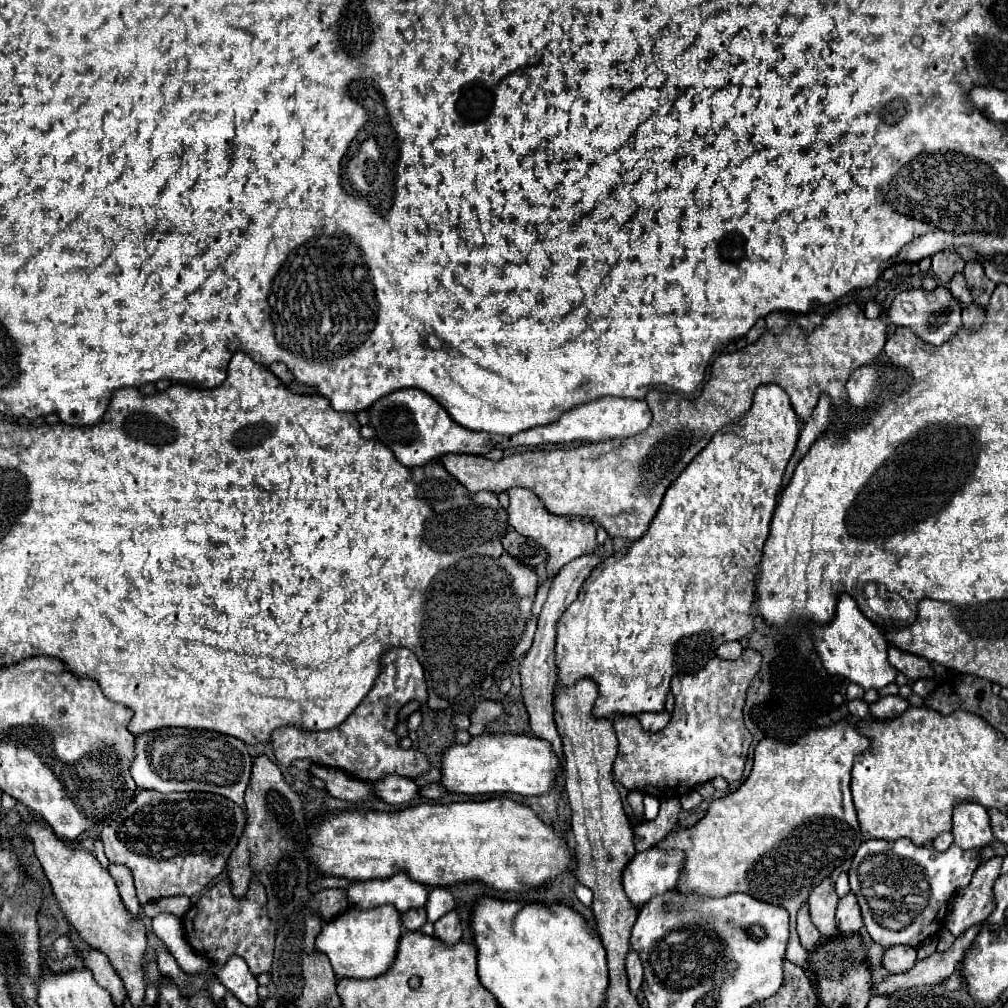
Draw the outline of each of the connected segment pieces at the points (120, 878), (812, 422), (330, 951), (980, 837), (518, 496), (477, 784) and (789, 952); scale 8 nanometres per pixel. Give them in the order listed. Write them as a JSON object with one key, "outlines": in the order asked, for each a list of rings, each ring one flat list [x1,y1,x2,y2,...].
{"outlines":[[[110,864,110,876,114,878,116,886,118,886,118,892,120,892,120,898,126,906,126,910,132,914,132,918,136,918,142,910,138,898,136,898,136,892,134,892,134,880,132,880,132,874,130,870,126,870,126,866,118,866,118,864]],[[822,394,820,400,818,400,818,404,816,404,816,408,814,408,814,412,812,412,812,416,802,424,800,440,798,440,798,446,796,446,794,456,792,456,790,462,788,462,788,470,786,470,786,474,784,474,784,484,782,484,782,486,786,486,786,484,790,482,798,460,808,452,808,448,814,444,814,440,830,426,830,422,832,422,832,410,830,410,830,408,832,408,832,406,830,406,828,394]],[[352,906,346,912,338,914,336,918,328,920,326,926,322,926,322,934,318,934,316,944,318,944,318,950,326,952,326,956,330,958,332,970,338,980,342,980,342,978,378,978,378,976,386,974,390,970,390,966,394,964,402,932,404,932,402,914,398,910,394,910,394,906,378,906,378,908,370,908,370,910,360,910,360,908]],[[974,802,958,804,954,808,952,822,954,844,958,844,962,850,982,850,996,840,990,828,988,810,984,806,978,806]],[[516,486,508,490,510,496,510,506,508,506,508,522,510,526,524,534,530,536,532,540,536,540,540,546,546,548,548,552,548,572,550,574,558,574,558,570,568,564,570,560,578,558,580,554,588,554,596,550,596,528,592,524,584,524,578,518,572,516,556,516,552,512,546,510,546,506,542,504,542,500,528,488]],[[482,734,468,744,456,744,442,758,440,784,450,792,462,794,520,794,542,796,548,794,556,782,560,758,552,750,552,744,518,734]],[[790,930,790,940,788,940,788,946,786,946,786,958,790,962,806,968,806,950,802,948,802,944,798,940,796,930]]]}

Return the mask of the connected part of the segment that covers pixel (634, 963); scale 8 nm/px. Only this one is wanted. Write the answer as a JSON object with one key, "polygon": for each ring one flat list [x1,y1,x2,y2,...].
{"polygon":[[634,950,628,952,626,972,628,972,628,980,630,980,630,992,634,996,638,996,640,986,642,986,642,964,640,964,640,958,638,958,638,954]]}

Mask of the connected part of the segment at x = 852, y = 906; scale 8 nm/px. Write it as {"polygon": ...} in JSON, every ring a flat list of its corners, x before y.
{"polygon":[[848,892,840,904,838,904,838,912,836,912,836,926,838,930,842,930,844,934,852,934,852,932,858,932,864,922,862,922,862,916,860,916,860,906,856,902,856,896,852,892]]}

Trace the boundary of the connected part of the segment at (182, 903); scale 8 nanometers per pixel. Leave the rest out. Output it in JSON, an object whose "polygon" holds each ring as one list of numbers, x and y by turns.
{"polygon":[[174,896,174,898,160,900,160,904,164,904,164,908,160,908,160,912,170,912,174,916,184,916,186,910,190,908,190,898,186,898,186,896]]}

